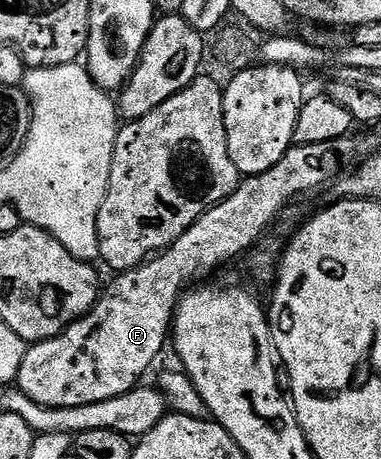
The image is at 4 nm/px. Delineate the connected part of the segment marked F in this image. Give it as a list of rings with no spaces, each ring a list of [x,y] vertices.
[[[354,138],[292,145],[288,153],[284,153],[284,157],[276,161],[276,165],[272,165],[272,169],[259,175],[245,176],[228,198],[209,207],[189,229],[176,237],[176,241],[172,241],[172,245],[168,245],[131,271],[115,274],[114,284],[107,291],[105,288],[101,292],[98,302],[87,315],[71,323],[56,337],[27,346],[26,356],[16,380],[17,390],[45,407],[75,407],[92,405],[96,401],[108,401],[139,386],[143,382],[142,374],[153,365],[154,358],[162,351],[162,346],[165,343],[167,346],[174,312],[178,309],[178,300],[182,298],[184,288],[195,281],[207,280],[204,278],[213,271],[220,270],[229,259],[242,254],[245,256],[255,246],[253,243],[281,217],[282,210],[293,199],[298,199],[309,191],[318,191],[325,183],[333,184],[343,174],[342,155],[346,159],[355,158],[354,160],[365,156],[365,141]]]

